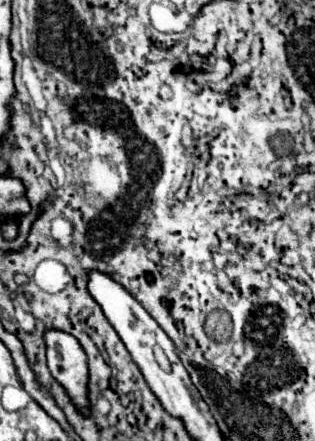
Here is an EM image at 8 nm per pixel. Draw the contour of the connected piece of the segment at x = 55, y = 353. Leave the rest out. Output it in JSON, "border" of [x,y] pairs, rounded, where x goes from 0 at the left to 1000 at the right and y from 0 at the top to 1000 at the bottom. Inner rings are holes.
{"border":[[[152,744],[140,753],[140,776],[165,853],[210,880],[229,907],[241,907],[254,934],[279,934],[279,830],[254,776],[229,757],[178,744]]]}

